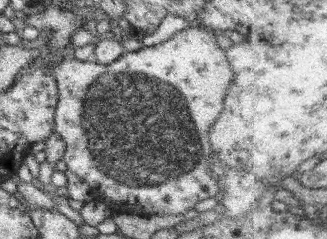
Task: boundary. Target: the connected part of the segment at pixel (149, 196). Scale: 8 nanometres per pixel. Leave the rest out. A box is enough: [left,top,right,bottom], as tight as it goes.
[47,24,233,216]

